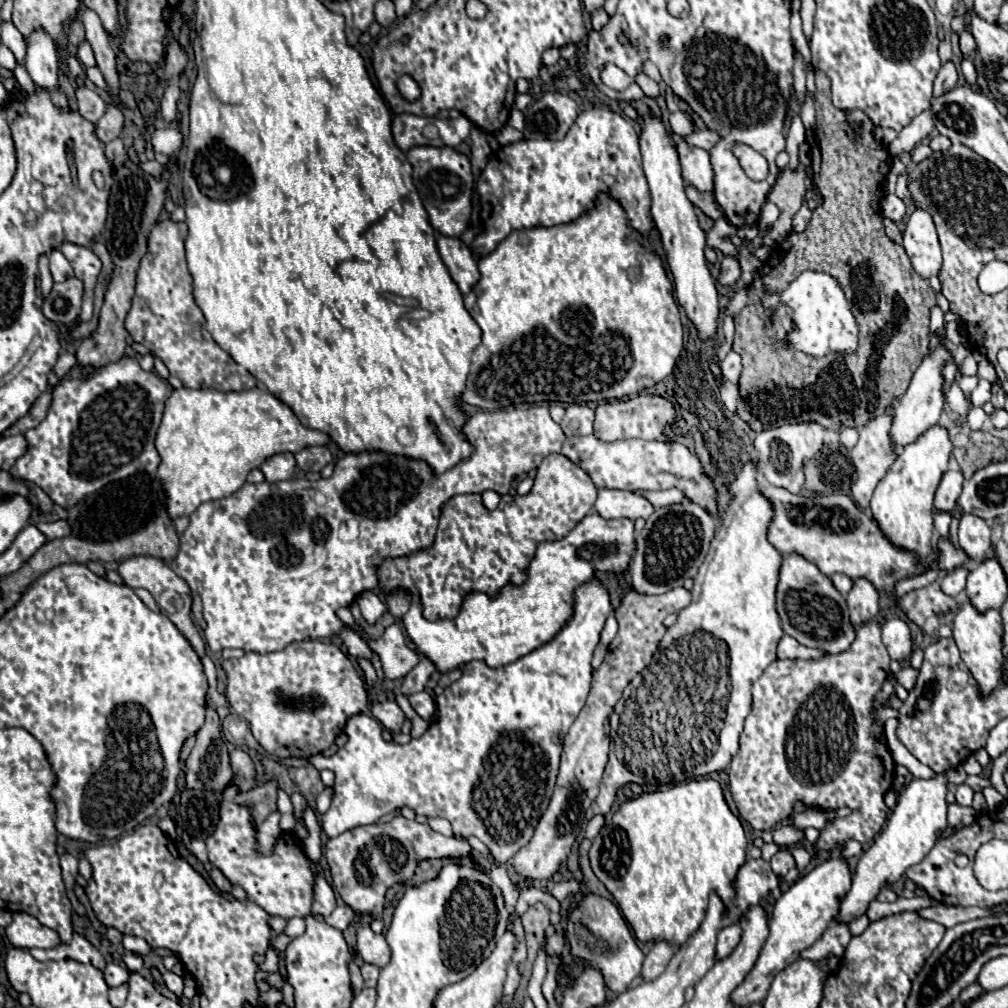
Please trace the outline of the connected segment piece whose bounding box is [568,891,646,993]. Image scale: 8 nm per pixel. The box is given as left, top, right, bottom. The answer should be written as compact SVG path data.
M588 891L584 899L572 909L568 917L568 939L570 939L570 949L572 955L582 957L590 963L596 963L596 967L602 971L604 981L610 991L622 993L628 989L628 985L640 975L642 963L644 963L644 953L636 945L636 939L632 931L628 929L624 917L620 915L618 907L604 897L594 895Z

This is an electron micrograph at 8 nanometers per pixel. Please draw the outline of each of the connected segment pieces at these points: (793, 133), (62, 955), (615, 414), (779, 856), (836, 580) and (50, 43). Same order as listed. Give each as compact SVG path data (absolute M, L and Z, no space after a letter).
M796 115L796 117L792 117L792 125L790 125L788 137L786 137L786 151L790 155L792 169L798 165L798 145L802 141L804 141L804 125L802 125L802 117Z
M73 931L70 945L60 943L58 947L52 947L52 949L32 949L30 953L38 961L68 959L70 957L70 959L76 959L80 963L92 963L98 969L104 969L106 967L106 959L102 957L102 953L88 939L84 939L82 935L78 935L75 931Z
M636 395L628 401L610 401L610 403L598 405L596 421L594 421L594 435L602 441L632 439L632 437L666 441L666 427L674 427L674 405L662 397Z
M785 850L779 851L770 860L772 871L776 875L784 876L794 865L794 857Z
M832 575L830 579L832 579L834 587L836 587L842 595L846 595L846 593L852 589L852 579L846 577L846 575Z
M34 29L26 41L26 71L44 89L58 87L58 55L54 39L44 29Z

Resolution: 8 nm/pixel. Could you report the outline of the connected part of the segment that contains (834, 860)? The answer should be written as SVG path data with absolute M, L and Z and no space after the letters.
M844 843L836 845L830 851L830 857L814 867L808 875L800 877L782 897L774 903L772 917L770 917L770 935L760 951L760 957L754 965L754 969L748 973L744 983L732 993L732 1003L736 1007L750 1007L754 1003L762 1003L766 997L766 991L778 971L782 971L786 965L794 963L798 959L798 953L810 945L814 945L826 927L836 919L840 911L840 901L846 897L850 885L852 885L852 871L848 861L842 855Z

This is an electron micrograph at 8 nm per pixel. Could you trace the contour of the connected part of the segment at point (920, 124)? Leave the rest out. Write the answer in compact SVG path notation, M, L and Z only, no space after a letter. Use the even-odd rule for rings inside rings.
M924 111L922 115L914 117L914 121L904 127L898 135L896 141L890 143L890 151L892 153L898 153L898 151L912 151L924 137L928 137L934 129L934 123L932 123L932 117L930 117L930 111Z

